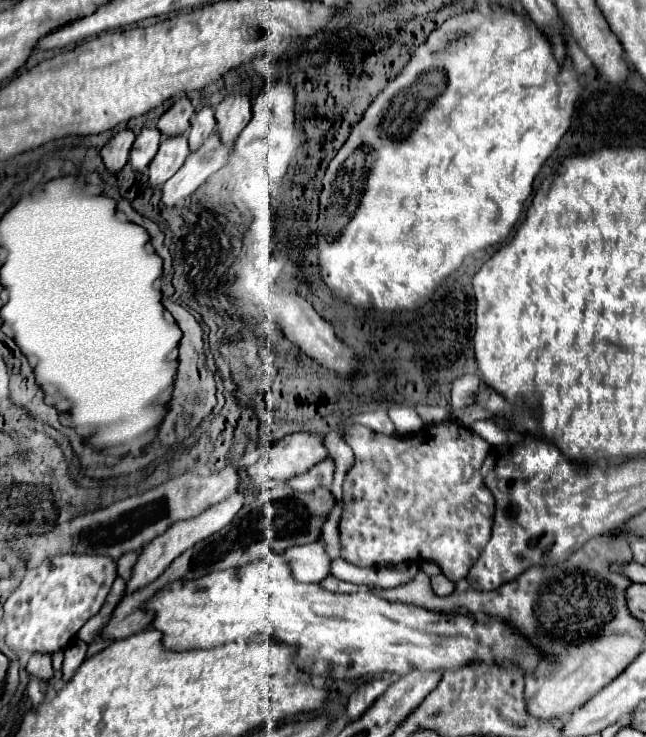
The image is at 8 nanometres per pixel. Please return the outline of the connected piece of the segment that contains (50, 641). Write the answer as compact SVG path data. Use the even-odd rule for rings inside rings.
M57 555L41 567L29 569L3 605L7 645L17 653L29 655L51 655L67 649L77 631L99 613L115 579L117 563L101 555Z

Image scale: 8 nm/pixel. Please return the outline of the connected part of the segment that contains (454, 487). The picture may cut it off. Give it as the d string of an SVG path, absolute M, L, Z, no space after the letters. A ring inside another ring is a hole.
M343 423L343 439L355 453L355 465L343 483L343 515L339 521L343 543L341 559L357 567L435 561L449 581L457 583L463 579L491 537L495 501L479 477L479 469L491 445L467 427L465 439L461 435L447 437L445 431L437 433L435 429L405 439L379 435L359 423Z

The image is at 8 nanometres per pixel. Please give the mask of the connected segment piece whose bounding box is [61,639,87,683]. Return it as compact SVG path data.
M81 639L77 641L77 647L69 647L65 651L65 661L63 661L63 677L61 681L67 683L73 675L75 675L75 667L79 667L85 659L85 651L87 651L87 643L83 643Z

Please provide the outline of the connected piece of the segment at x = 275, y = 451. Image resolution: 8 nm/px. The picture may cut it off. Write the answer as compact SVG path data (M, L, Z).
M299 431L299 433L291 433L291 435L285 435L283 439L279 439L271 451L261 457L255 465L247 467L241 471L243 475L243 487L239 487L239 491L251 491L251 487L261 487L263 481L267 479L273 479L273 481L283 481L283 479L291 479L295 475L301 475L305 471L309 471L315 463L323 461L327 457L327 451L323 447L323 441L321 437L317 435L311 435L311 433L305 433L305 431Z

